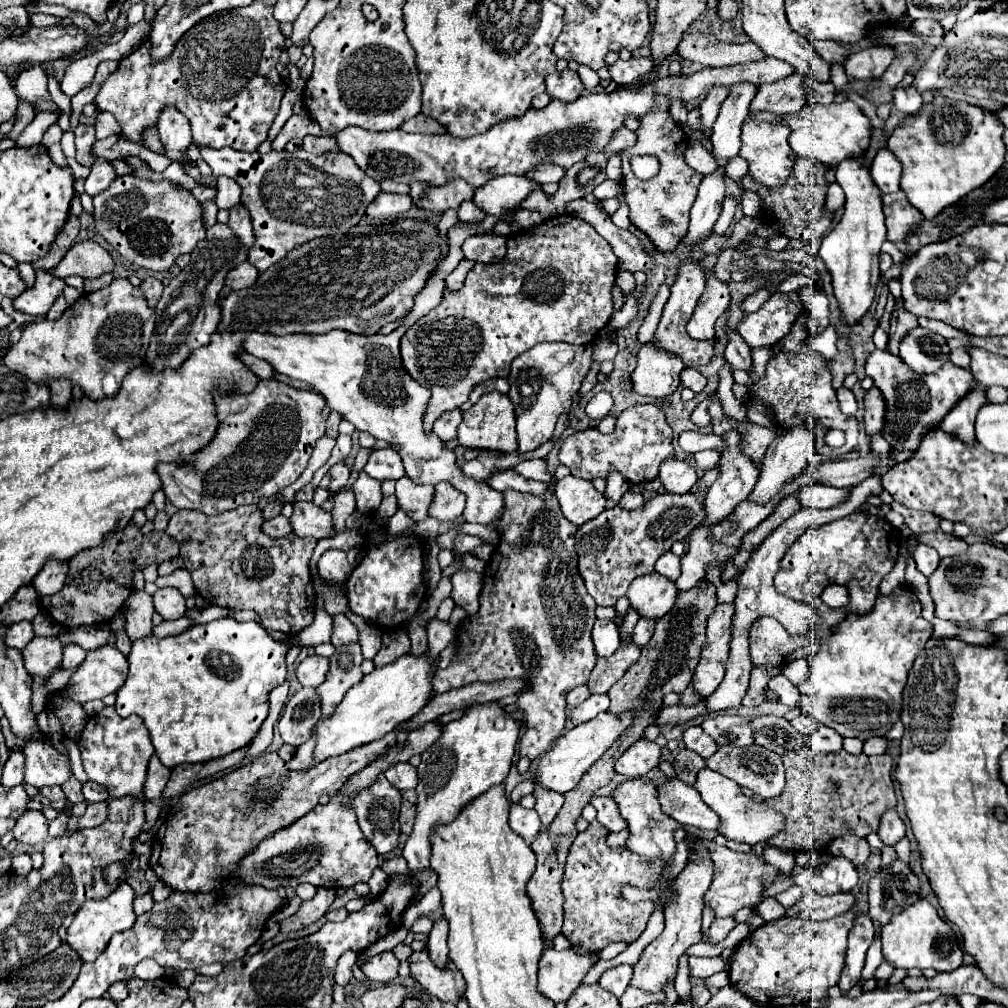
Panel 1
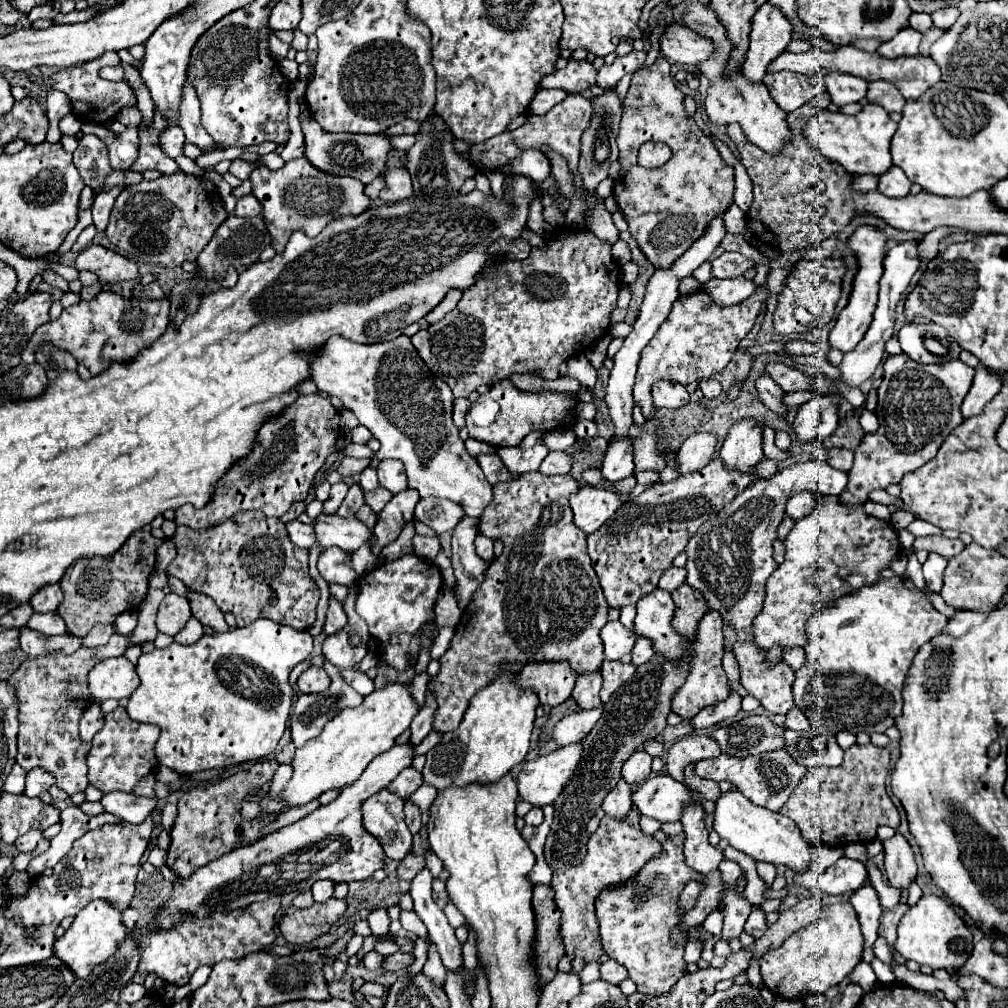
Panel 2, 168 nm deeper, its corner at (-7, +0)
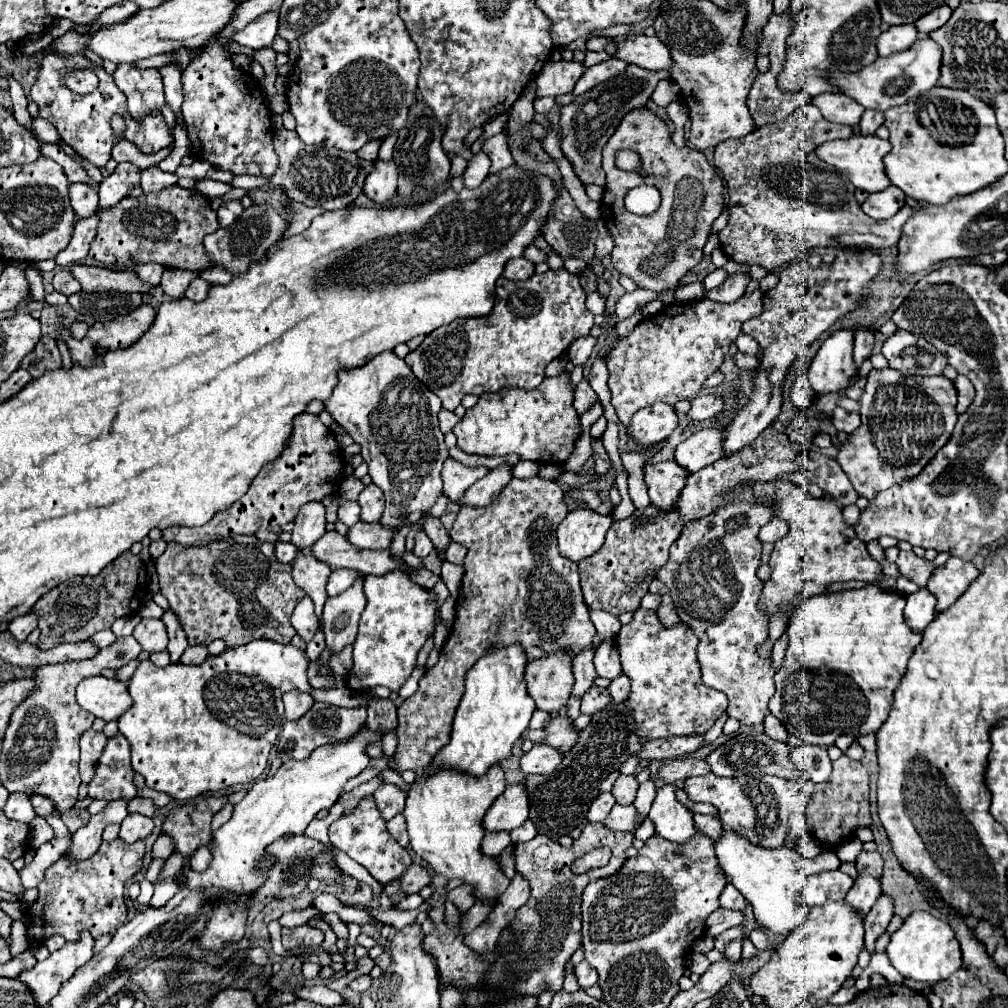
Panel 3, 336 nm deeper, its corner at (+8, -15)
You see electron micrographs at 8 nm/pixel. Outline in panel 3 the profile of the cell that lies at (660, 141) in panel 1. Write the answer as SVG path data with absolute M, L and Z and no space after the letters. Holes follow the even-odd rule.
M646 108L630 112L620 122L618 130L602 150L602 168L606 172L602 218L614 238L614 250L610 254L614 268L620 274L630 276L638 288L654 292L676 288L684 274L702 260L702 248L708 240L712 222L724 208L724 186L720 176L700 150L678 148L670 138L668 126ZM622 148L640 154L642 168L648 176L642 178L638 172L624 172L614 166L614 154ZM640 184L652 184L660 190L662 204L654 214L638 216L624 208L624 196ZM672 192L674 200L670 202Z

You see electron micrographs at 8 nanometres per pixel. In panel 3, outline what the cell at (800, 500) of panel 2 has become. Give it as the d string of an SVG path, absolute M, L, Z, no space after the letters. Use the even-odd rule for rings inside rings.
M772 518L766 526L760 528L758 540L760 542L778 542L786 534L786 524L782 524L780 518Z

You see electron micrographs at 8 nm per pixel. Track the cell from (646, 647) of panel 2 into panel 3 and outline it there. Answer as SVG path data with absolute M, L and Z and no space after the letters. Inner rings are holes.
M622 674L622 676L618 676L616 680L612 680L612 682L610 682L610 686L608 686L608 692L610 692L612 702L616 702L616 704L624 702L624 700L628 698L628 692L630 692L628 678Z

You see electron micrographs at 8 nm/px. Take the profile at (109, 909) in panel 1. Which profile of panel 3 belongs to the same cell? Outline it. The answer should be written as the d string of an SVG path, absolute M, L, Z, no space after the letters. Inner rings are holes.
M82 932L82 938L76 944L66 942L58 952L50 954L44 962L36 962L34 968L24 970L18 976L18 980L24 982L28 990L34 994L36 1006L44 1006L56 996L60 984L72 978L76 968L84 966L92 958L92 948L92 936L88 936L88 932Z

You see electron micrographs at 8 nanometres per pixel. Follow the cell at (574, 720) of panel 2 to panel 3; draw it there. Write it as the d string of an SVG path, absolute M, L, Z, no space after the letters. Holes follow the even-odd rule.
M534 744L534 748L522 756L520 770L524 774L550 774L558 764L562 756L554 748L548 748L544 744Z

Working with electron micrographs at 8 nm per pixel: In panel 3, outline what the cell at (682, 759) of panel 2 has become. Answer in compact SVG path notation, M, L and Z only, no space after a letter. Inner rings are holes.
M676 758L670 760L668 764L664 764L658 772L660 782L684 782L690 776L704 776L710 772L710 764L706 760L698 760L698 758Z

